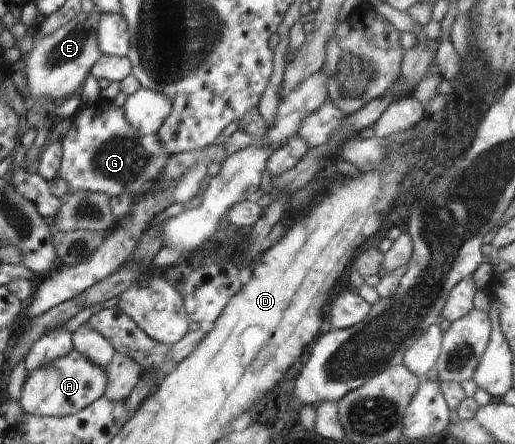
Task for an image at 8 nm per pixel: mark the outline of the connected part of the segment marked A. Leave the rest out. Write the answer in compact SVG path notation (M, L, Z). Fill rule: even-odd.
M73 349L69 355L28 373L19 403L23 412L29 416L71 416L104 396L105 389L106 369L93 365L87 357L81 356Z

